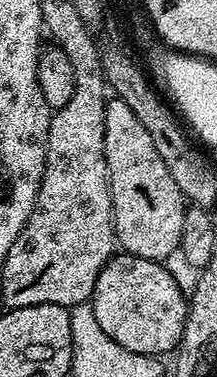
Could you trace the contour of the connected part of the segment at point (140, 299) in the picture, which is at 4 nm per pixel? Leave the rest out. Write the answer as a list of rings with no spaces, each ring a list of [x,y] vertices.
[[[116,254],[98,274],[98,282],[92,291],[90,303],[94,318],[98,318],[98,326],[102,326],[102,330],[106,330],[106,334],[110,334],[110,338],[114,338],[118,346],[126,346],[126,350],[134,350],[143,356],[160,358],[163,357],[163,352],[171,353],[179,345],[188,317],[189,297],[164,267],[163,263],[141,256]]]

